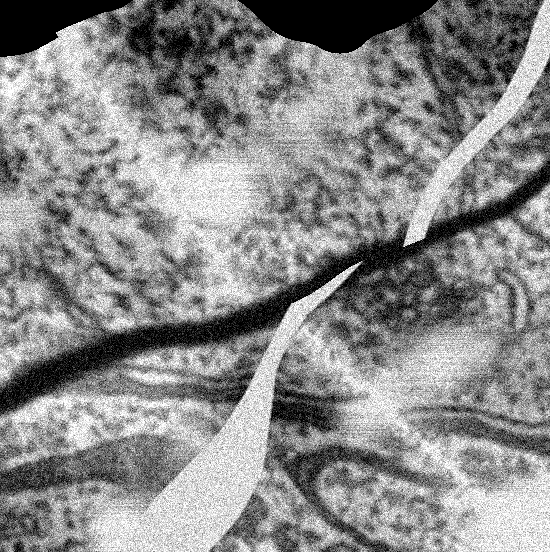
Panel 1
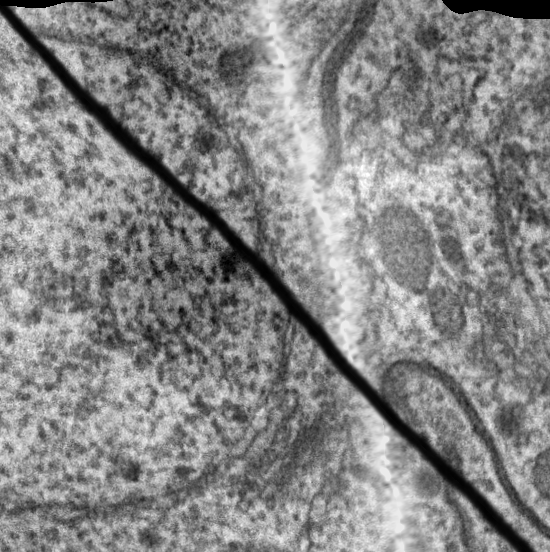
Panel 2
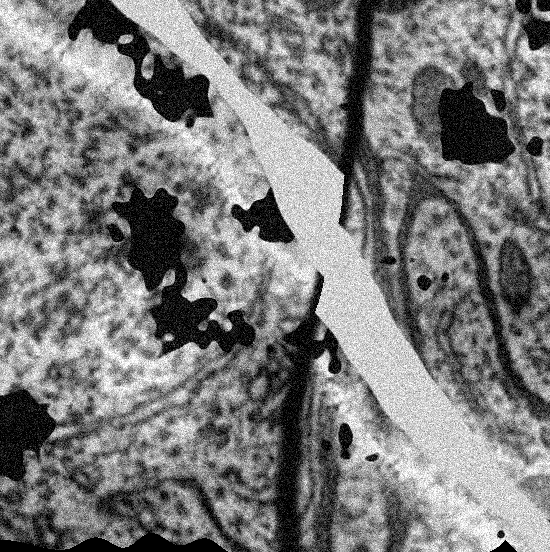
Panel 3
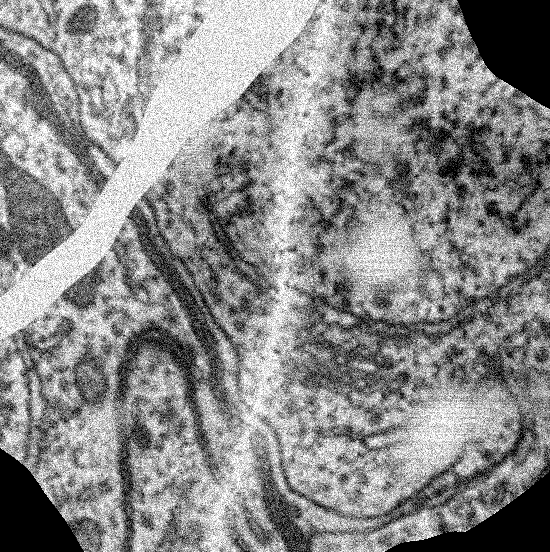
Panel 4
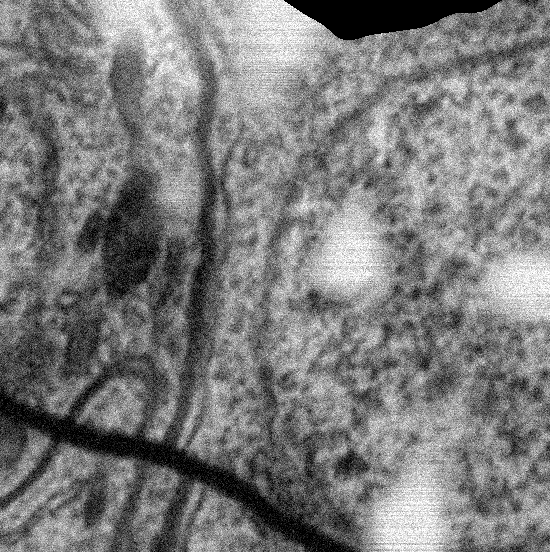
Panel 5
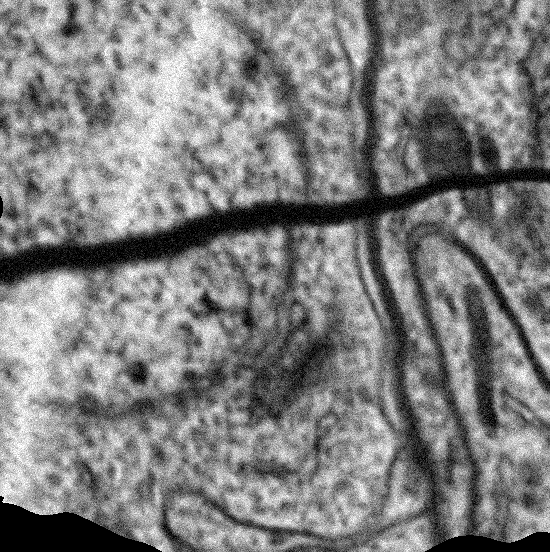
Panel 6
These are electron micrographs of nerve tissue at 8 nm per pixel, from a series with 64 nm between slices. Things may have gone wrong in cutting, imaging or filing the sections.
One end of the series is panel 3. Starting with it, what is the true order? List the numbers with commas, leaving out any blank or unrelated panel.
3, 1, 4, 5, 6, 2

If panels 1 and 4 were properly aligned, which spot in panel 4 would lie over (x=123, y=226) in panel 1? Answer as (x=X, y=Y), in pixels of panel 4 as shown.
(x=293, y=55)

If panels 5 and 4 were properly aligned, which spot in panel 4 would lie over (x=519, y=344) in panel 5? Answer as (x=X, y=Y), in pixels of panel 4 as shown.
(x=447, y=103)

